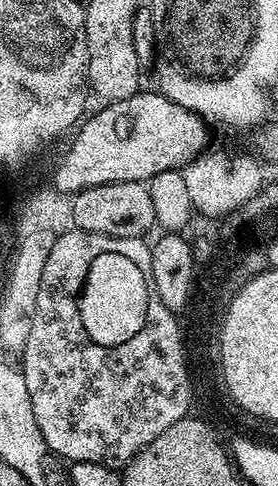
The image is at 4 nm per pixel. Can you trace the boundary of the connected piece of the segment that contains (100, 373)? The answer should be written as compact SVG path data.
M74 227L57 238L55 247L51 247L51 255L47 255L47 263L43 263L43 277L39 279L35 309L29 320L27 343L25 352L19 357L19 368L25 376L27 395L31 395L31 411L45 440L46 450L50 454L58 453L66 457L69 463L86 461L120 470L129 464L129 460L140 449L147 447L147 443L159 439L159 435L163 435L163 431L168 428L184 422L191 409L190 373L185 366L185 353L178 345L177 329L162 301L157 298L153 300L149 313L139 319L137 331L126 329L127 334L131 335L131 343L125 343L119 349L91 349L87 343L89 337L79 331L79 323L89 314L89 309L88 306L73 305L73 281L89 282L89 261L93 255L103 257L107 255L105 249L119 245L138 245L141 241L139 237L119 239L85 233Z

